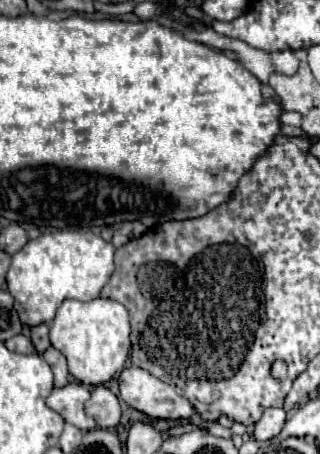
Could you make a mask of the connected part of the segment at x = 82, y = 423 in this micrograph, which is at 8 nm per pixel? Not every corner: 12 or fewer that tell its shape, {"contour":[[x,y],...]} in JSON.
{"contour":[[68,383],[54,389],[46,405],[80,431],[96,429],[86,415],[89,386]]}

